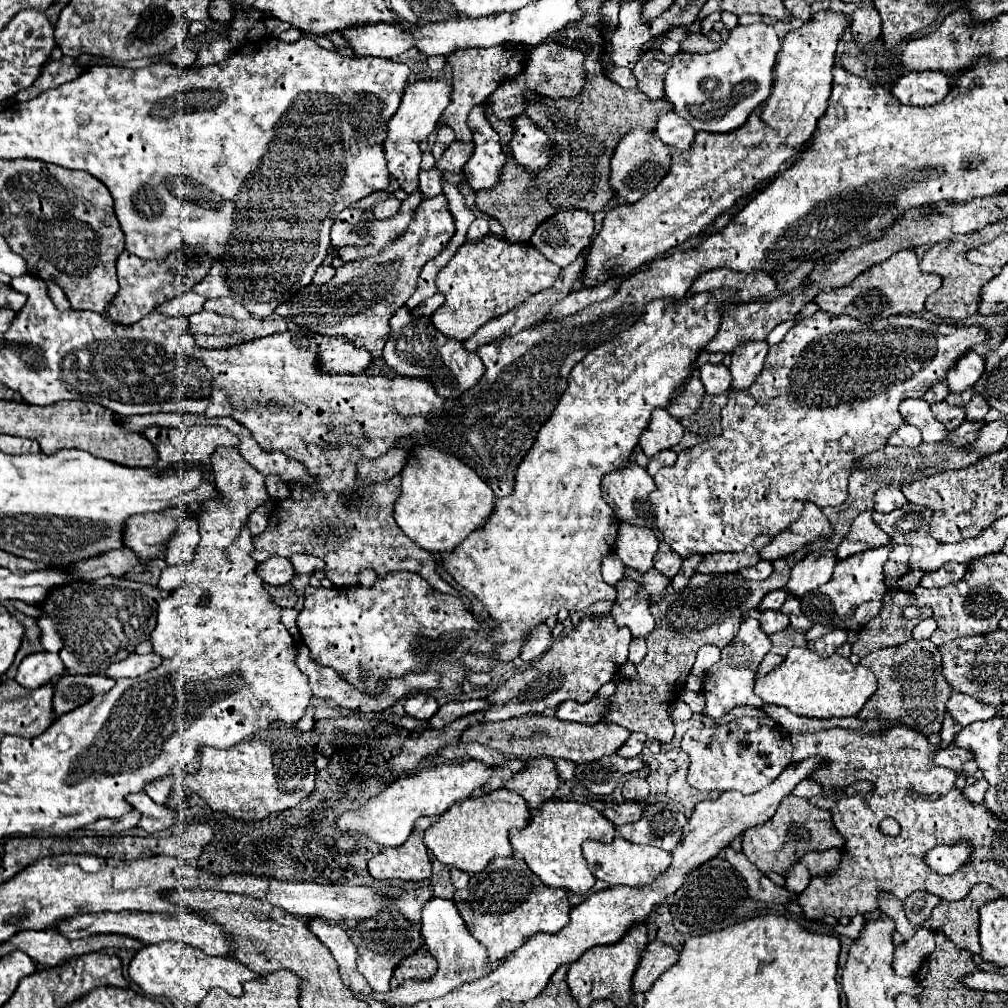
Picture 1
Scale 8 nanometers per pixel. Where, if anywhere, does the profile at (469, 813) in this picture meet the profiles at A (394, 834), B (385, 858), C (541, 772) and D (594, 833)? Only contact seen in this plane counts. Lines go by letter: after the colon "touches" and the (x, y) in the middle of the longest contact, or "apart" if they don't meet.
A: touches (453, 803)
B: touches (423, 837)
C: touches (520, 795)
D: touches (516, 827)

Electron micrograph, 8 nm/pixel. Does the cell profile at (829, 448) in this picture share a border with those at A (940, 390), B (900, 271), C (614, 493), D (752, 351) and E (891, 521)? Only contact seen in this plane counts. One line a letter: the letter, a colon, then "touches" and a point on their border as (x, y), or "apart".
A: touches (932, 385)
B: touches (866, 322)
C: touches (653, 503)
D: touches (757, 377)
E: apart

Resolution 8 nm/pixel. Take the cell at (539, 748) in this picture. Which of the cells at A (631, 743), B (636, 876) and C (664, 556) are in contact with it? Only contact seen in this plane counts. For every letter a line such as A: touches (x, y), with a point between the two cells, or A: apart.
A: touches (623, 743)
B: apart
C: apart

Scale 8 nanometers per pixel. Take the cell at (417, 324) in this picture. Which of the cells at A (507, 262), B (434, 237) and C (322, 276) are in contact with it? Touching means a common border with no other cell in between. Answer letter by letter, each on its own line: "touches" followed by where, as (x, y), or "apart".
A: touches (443, 334)
B: touches (390, 330)
C: apart

